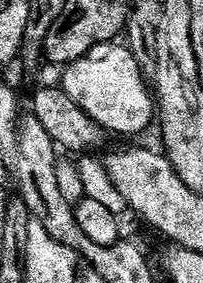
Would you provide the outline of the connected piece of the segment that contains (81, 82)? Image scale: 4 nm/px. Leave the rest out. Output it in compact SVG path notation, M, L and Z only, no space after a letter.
M108 43L93 47L93 51L89 51L89 55L85 55L81 60L73 62L62 70L63 82L61 88L65 95L69 95L69 99L73 99L73 103L77 103L77 107L81 107L81 111L85 111L85 115L89 115L89 119L93 119L93 123L97 123L108 134L120 133L123 137L135 137L138 133L143 133L150 127L151 121L157 117L157 101L153 96L152 86L143 78L143 69L140 58L131 52L126 44Z

